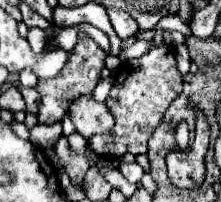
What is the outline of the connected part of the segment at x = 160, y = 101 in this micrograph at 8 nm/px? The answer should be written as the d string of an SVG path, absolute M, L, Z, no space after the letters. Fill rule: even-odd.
M150 41L150 49L146 55L132 59L124 63L114 79L114 87L106 99L108 109L112 111L116 123L108 133L94 135L90 139L92 149L106 157L106 159L118 159L126 153L140 155L148 149L148 139L156 125L160 125L160 117L164 117L164 111L168 105L182 93L182 73L176 67L176 57L172 45L160 41Z

